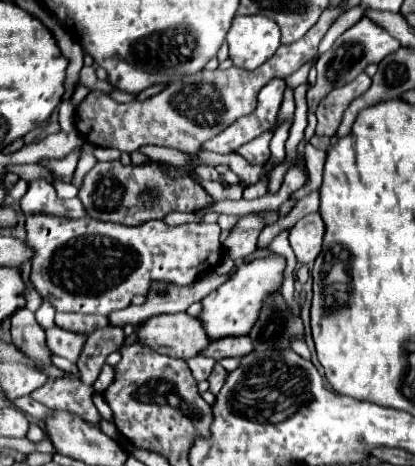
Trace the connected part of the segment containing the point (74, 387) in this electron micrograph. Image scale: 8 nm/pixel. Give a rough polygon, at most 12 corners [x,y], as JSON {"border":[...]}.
{"border":[[77,377],[49,379],[31,397],[97,425],[95,389]]}

